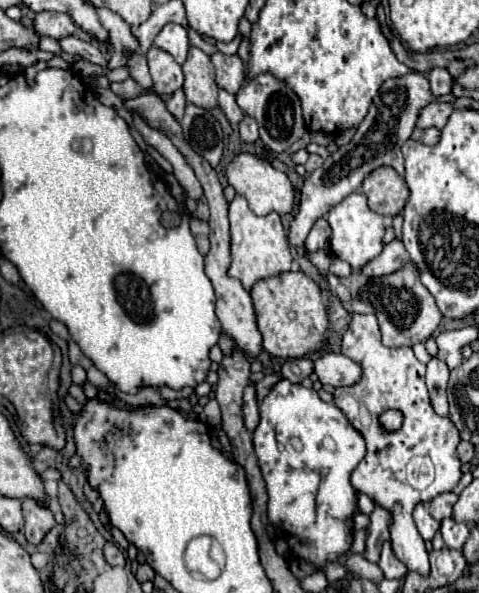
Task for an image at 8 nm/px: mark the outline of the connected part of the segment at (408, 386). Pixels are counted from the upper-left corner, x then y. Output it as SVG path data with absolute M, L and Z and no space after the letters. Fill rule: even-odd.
M355 314L353 316L353 322L343 336L341 352L349 358L355 358L355 362L363 368L363 378L355 386L337 388L333 394L335 406L345 412L347 420L363 434L365 442L367 442L367 454L351 476L353 488L357 492L367 494L371 500L375 500L375 504L391 510L391 514L393 514L391 542L393 542L395 556L401 562L405 562L409 570L417 570L419 574L427 576L429 574L429 558L427 558L425 542L419 536L419 530L415 528L413 508L419 502L429 502L437 494L451 492L457 486L457 482L461 480L461 460L457 456L457 444L461 442L459 430L455 428L455 424L451 424L451 420L447 416L441 418L435 414L435 410L429 402L427 386L425 386L425 366L415 358L413 350L411 348L387 348L381 344L379 324L377 324L377 318L373 314ZM389 408L401 410L405 416L405 422L397 432L383 430L379 420L377 420L379 414L389 410Z

